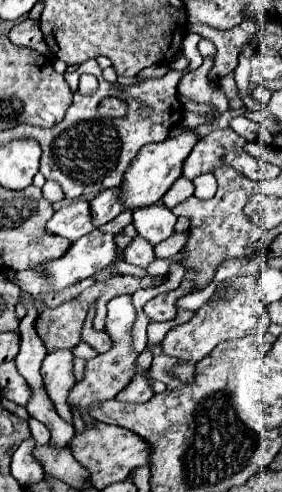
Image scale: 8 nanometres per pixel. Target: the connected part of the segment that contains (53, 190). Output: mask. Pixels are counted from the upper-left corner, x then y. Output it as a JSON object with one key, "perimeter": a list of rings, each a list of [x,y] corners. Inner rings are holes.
{"perimeter":[[[45,182],[45,186],[42,187],[42,194],[43,198],[49,200],[51,204],[61,202],[65,198],[65,194],[57,182]]]}

